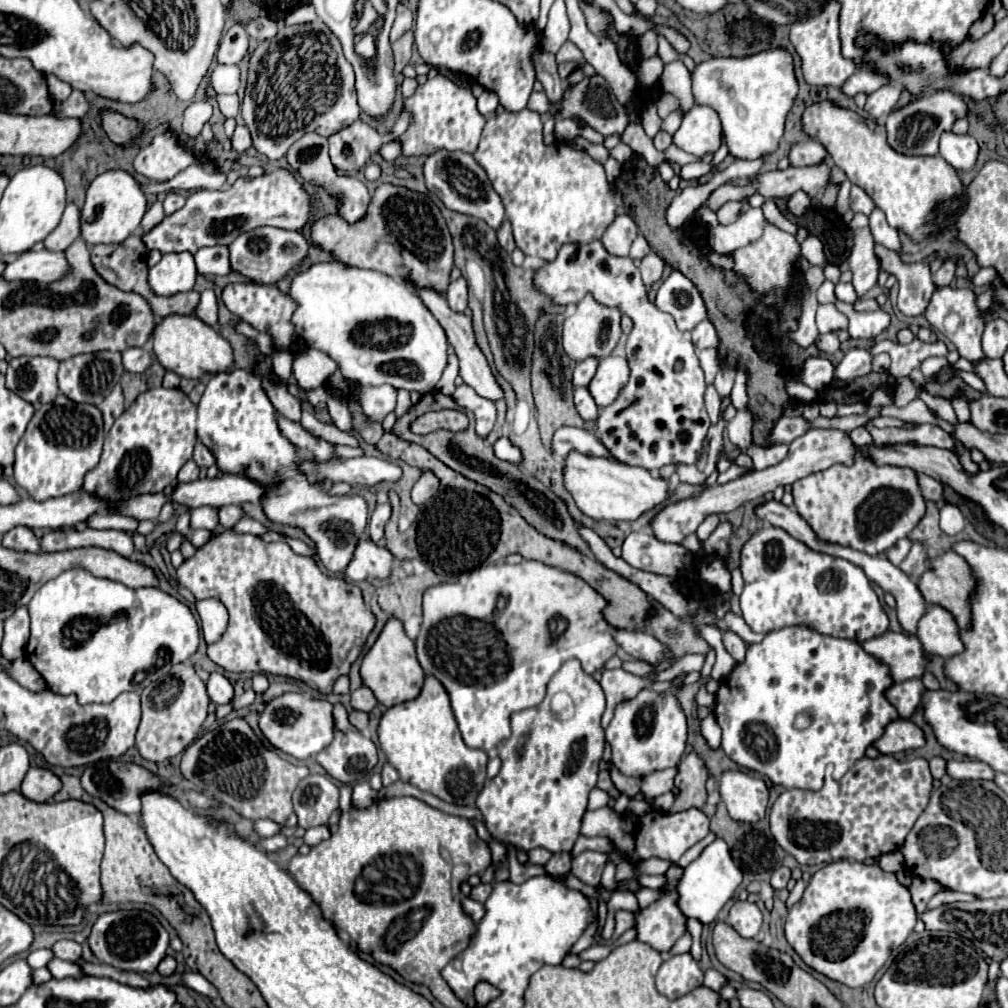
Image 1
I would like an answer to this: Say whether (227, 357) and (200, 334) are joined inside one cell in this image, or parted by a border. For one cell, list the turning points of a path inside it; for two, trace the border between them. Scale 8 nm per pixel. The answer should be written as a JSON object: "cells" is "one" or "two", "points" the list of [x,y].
{"cells":"one","points":[[219,354],[205,350]]}

